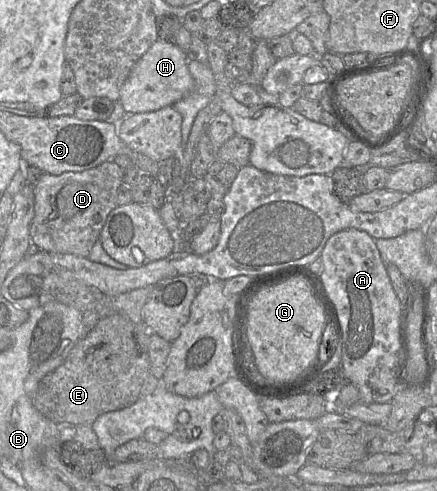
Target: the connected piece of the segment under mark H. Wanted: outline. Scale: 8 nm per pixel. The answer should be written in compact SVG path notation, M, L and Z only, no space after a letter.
M157 39L135 63L120 89L119 102L126 113L141 113L172 106L194 88L186 52L176 44Z

